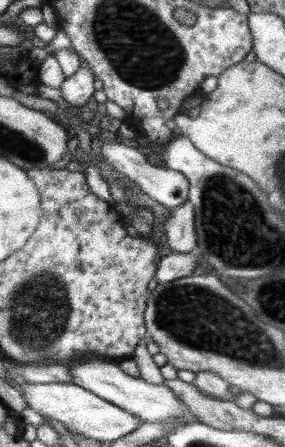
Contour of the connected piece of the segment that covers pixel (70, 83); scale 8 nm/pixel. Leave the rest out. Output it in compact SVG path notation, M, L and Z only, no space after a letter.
M80 67L71 77L66 77L61 84L61 93L67 103L75 107L82 107L95 93L95 77L89 67Z

